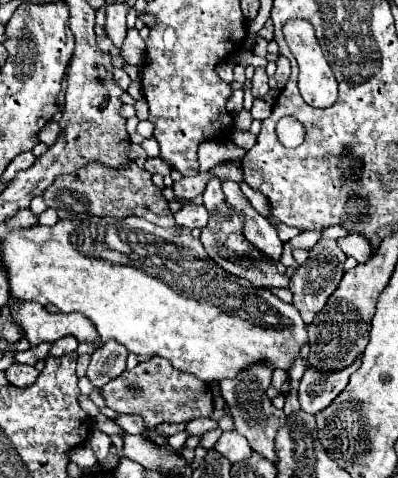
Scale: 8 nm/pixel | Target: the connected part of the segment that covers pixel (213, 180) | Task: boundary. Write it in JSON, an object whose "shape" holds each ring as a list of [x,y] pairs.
{"shape":[[[210,176],[208,184],[206,184],[206,190],[202,192],[204,196],[204,206],[210,210],[210,208],[216,208],[216,204],[222,204],[224,202],[224,192],[220,188],[220,180],[216,176]]]}

